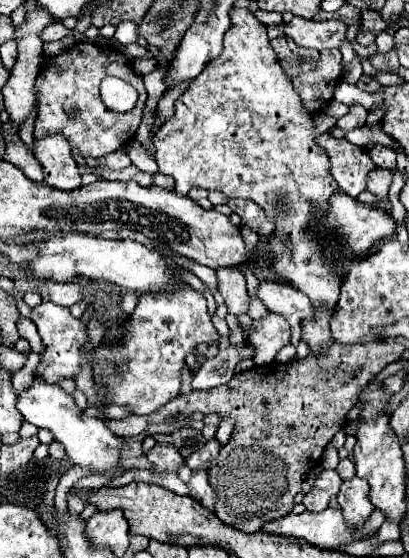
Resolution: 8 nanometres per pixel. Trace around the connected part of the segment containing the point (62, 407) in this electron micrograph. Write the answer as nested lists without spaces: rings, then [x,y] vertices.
[[[35,376],[29,390],[23,390],[17,396],[17,410],[23,414],[27,422],[35,424],[37,428],[51,430],[53,438],[65,446],[65,452],[71,464],[87,468],[91,470],[91,474],[109,474],[107,488],[119,488],[119,486],[113,486],[111,482],[123,476],[125,472],[125,468],[121,466],[121,460],[123,460],[121,452],[123,452],[125,440],[121,436],[115,436],[103,420],[85,416],[85,412],[75,404],[73,396],[67,394],[59,384],[47,384],[43,378]]]

